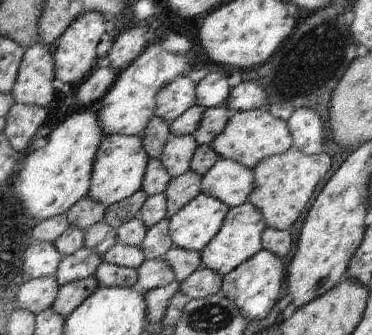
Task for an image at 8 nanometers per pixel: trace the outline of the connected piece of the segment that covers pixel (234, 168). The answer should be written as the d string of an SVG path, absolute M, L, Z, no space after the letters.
M219 158L202 175L201 192L209 194L230 208L248 201L253 189L253 170L240 163Z

